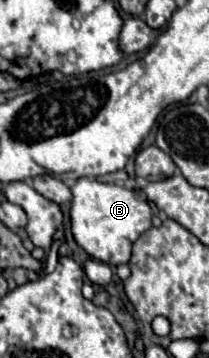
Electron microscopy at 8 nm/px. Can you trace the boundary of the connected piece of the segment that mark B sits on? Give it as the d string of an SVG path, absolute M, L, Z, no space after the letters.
M82 177L72 187L72 207L70 207L70 221L72 221L72 233L76 243L94 259L108 263L108 265L120 265L128 263L130 251L134 241L152 227L152 211L148 201L138 199L130 189L100 183L96 179Z

